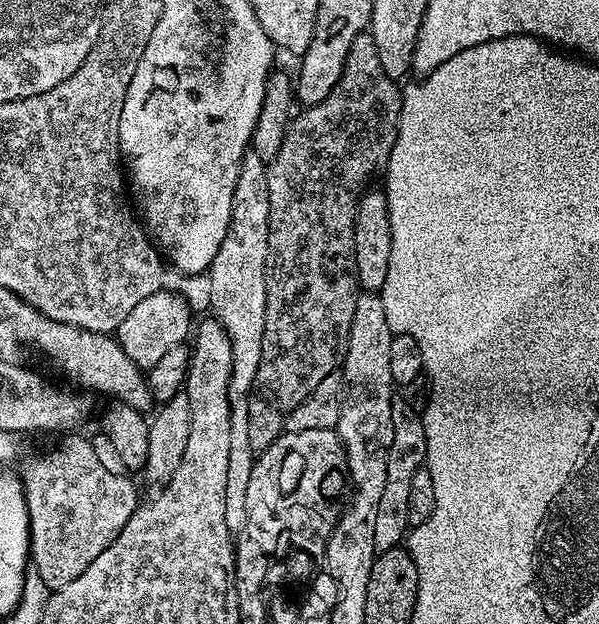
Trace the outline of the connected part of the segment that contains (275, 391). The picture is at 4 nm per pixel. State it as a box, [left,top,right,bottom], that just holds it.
[248,32,404,451]

